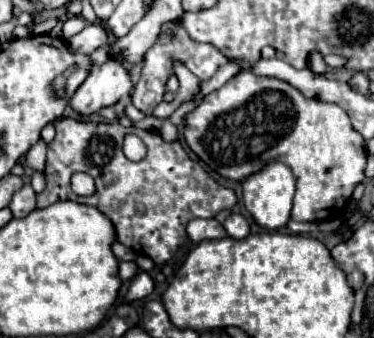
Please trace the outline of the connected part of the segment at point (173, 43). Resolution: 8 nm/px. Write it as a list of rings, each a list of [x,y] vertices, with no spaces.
[[[177,28],[175,36],[169,38],[165,34],[161,34],[157,38],[157,42],[147,50],[145,54],[145,66],[143,66],[143,72],[141,72],[141,80],[137,82],[137,86],[133,88],[133,94],[131,94],[131,102],[135,108],[139,108],[143,114],[153,114],[155,106],[163,100],[163,94],[165,94],[165,82],[167,82],[167,76],[171,74],[171,60],[181,60],[185,66],[189,66],[189,70],[199,78],[199,80],[207,80],[211,78],[219,66],[227,64],[227,58],[211,44],[201,44],[201,42],[193,42],[187,32],[183,28]]]

